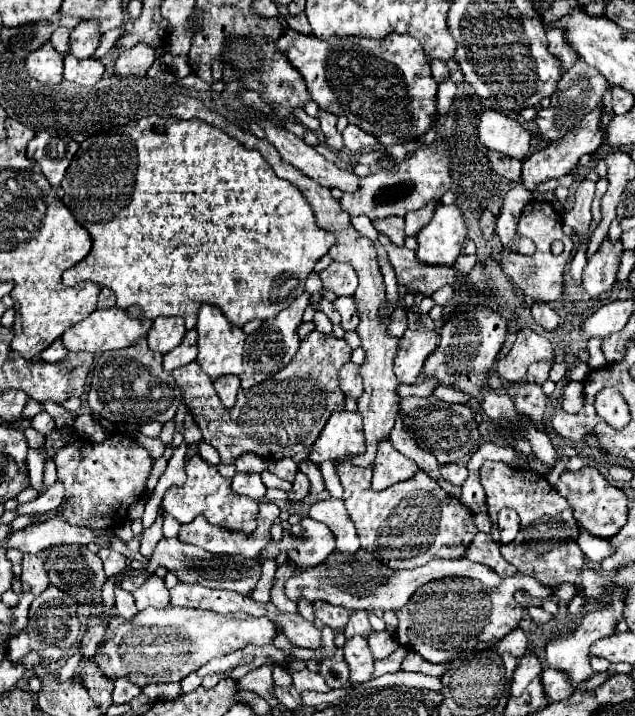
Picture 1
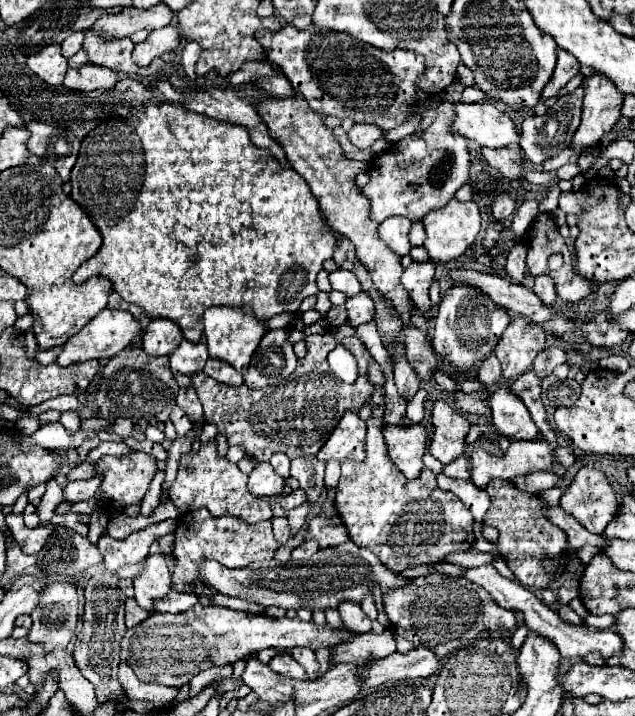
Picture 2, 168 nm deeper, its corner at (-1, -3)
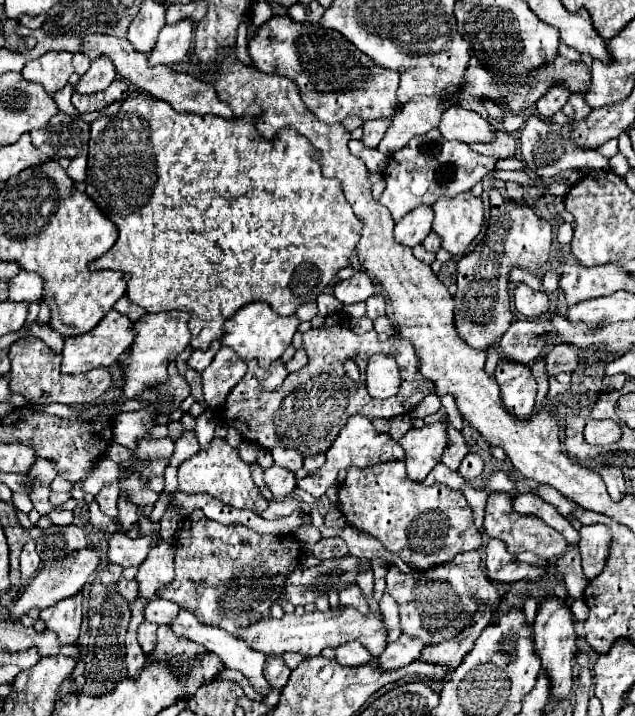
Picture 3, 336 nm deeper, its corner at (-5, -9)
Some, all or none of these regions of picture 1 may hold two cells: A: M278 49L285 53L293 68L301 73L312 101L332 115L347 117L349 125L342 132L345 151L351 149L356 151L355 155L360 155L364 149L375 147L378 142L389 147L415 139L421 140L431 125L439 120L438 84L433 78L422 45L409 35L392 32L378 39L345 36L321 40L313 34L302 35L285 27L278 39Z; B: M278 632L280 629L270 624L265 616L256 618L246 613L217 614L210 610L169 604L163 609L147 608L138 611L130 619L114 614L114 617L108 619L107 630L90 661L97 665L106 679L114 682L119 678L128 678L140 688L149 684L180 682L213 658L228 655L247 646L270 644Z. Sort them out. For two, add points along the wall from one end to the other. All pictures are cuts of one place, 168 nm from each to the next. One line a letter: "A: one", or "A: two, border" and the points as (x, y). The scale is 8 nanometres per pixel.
A: two, border (349, 124), (352, 123), (369, 132), (378, 141)
B: one

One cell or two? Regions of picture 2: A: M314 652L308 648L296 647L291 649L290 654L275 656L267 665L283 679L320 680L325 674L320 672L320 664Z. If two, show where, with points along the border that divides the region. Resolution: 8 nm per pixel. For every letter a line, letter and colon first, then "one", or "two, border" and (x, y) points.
A: two, border (290, 653), (303, 669), (307, 678)

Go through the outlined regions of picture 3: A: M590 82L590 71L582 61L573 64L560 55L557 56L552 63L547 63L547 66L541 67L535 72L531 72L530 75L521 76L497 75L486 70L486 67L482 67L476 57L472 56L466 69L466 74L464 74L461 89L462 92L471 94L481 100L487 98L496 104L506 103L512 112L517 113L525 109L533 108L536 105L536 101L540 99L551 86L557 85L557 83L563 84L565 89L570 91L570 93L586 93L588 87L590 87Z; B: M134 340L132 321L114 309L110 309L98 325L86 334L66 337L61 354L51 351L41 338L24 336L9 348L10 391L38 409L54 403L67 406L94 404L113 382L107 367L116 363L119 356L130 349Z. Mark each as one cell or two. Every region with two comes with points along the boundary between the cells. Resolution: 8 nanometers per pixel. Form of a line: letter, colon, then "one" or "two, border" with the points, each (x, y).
A: one
B: two, border (61, 354), (60, 371), (63, 374), (85, 372), (101, 366), (106, 367)

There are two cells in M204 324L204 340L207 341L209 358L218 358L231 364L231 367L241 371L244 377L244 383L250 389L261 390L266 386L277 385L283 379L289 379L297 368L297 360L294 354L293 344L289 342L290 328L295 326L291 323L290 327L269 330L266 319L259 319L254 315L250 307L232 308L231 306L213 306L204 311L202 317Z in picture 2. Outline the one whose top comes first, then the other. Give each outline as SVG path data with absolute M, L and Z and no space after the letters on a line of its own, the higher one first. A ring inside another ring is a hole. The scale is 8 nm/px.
M213 306L204 311L204 340L207 341L209 358L218 358L242 371L248 368L254 351L261 344L262 337L269 332L266 319L259 319L250 307L232 308L231 306Z
M293 322L290 327L269 330L262 337L248 368L241 371L248 388L261 390L293 375L299 359L288 336L294 326Z

